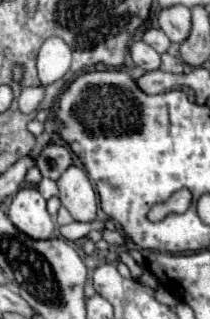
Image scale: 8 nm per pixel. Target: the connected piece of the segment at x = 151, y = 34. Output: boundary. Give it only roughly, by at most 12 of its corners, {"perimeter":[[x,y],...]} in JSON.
{"perimeter":[[147,29],[143,41],[157,53],[165,53],[171,43],[161,29]]}

